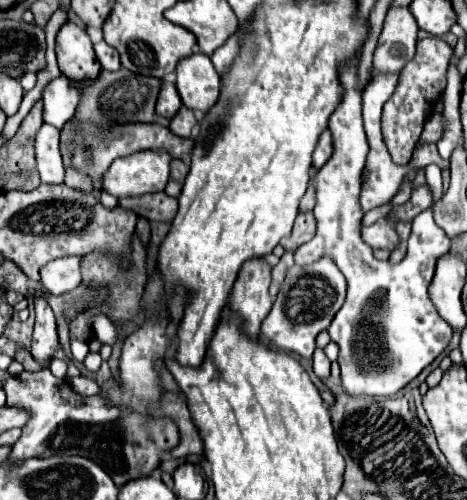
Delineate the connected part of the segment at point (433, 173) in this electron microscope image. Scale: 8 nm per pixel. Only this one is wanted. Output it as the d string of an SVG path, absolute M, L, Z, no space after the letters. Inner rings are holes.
M430 164L428 168L424 168L424 172L426 172L426 182L428 182L428 186L430 186L432 192L434 192L434 200L438 200L440 194L442 194L442 176L440 176L440 168L438 168L436 164Z

